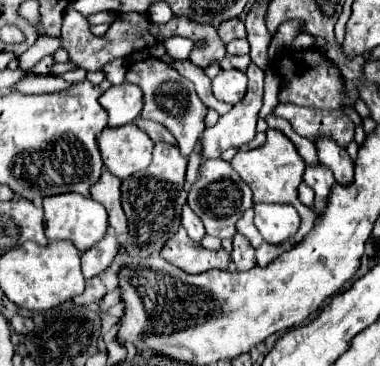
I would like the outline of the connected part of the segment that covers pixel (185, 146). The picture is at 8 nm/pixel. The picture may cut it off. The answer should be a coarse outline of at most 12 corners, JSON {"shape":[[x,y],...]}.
{"shape":[[159,58],[125,80],[145,94],[141,118],[163,124],[193,152],[207,108],[193,84]]}

